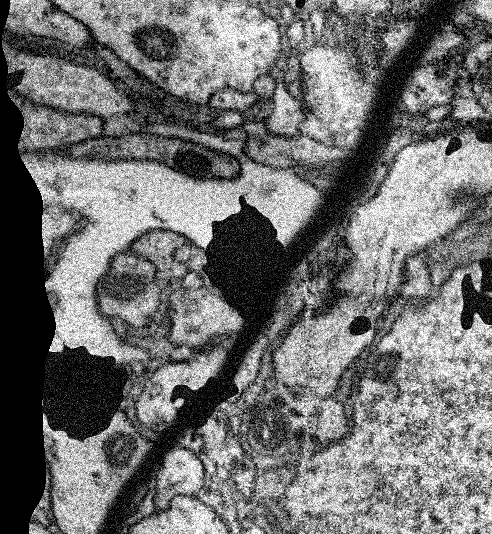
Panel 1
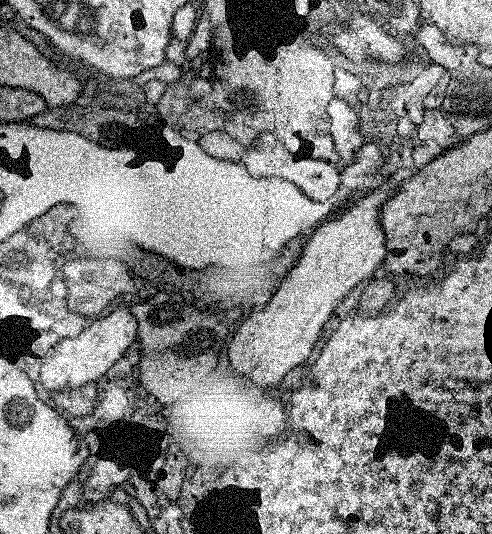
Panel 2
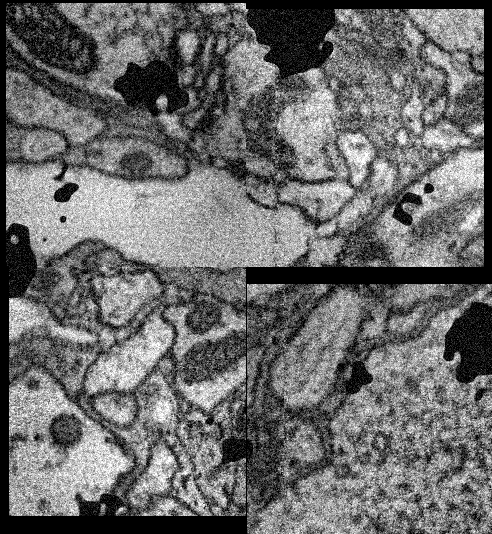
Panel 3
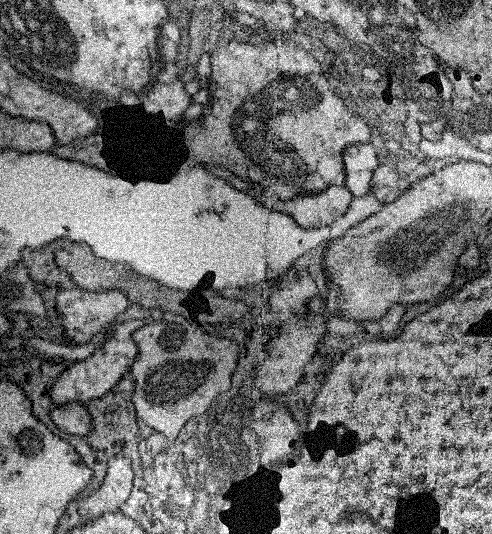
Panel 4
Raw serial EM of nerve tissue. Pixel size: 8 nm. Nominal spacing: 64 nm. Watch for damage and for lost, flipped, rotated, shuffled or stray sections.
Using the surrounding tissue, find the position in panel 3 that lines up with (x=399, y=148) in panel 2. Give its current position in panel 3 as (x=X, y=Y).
(x=402, y=159)

